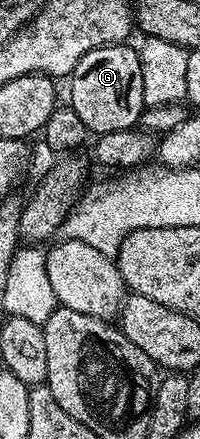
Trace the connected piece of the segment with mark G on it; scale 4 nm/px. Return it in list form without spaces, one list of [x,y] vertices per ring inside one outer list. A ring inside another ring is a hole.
[[[130,44],[92,48],[80,56],[80,64],[68,75],[68,105],[84,120],[87,131],[97,136],[135,129],[144,109],[144,76],[140,72],[138,51]]]

